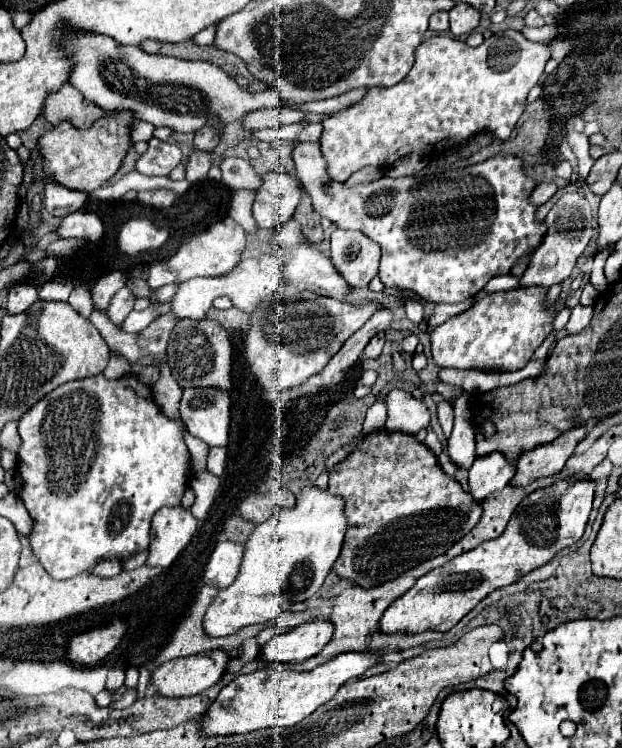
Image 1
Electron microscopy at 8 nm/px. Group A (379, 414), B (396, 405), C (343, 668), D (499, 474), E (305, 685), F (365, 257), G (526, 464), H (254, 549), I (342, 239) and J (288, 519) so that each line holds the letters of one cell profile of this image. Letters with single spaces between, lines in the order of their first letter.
A
B
C E
D
F I
G
H J

